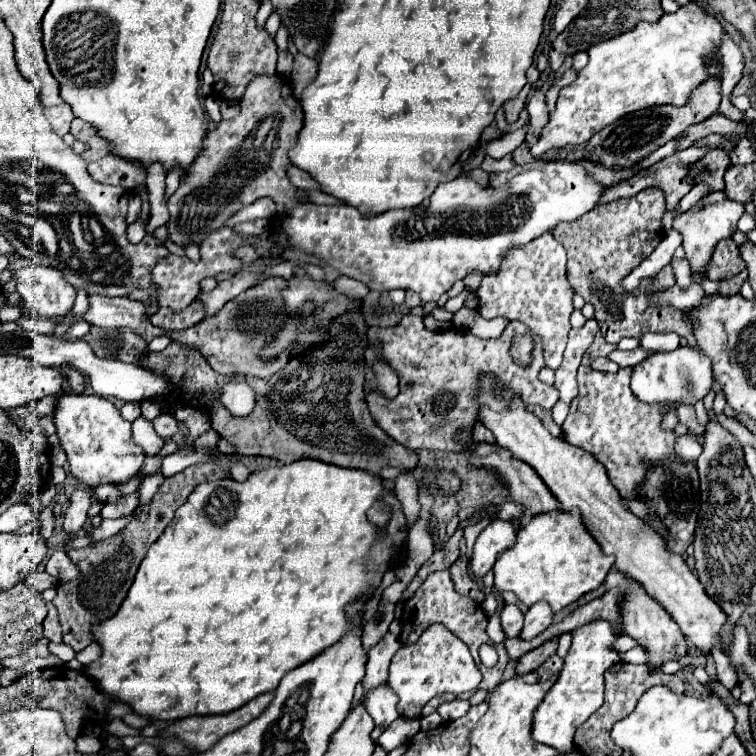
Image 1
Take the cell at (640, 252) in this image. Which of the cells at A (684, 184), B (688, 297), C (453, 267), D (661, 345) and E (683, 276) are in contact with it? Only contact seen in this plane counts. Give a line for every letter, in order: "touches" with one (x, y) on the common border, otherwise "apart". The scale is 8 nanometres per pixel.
A: touches (637, 193)
B: touches (666, 302)
C: touches (573, 220)
D: touches (661, 331)
E: touches (673, 274)

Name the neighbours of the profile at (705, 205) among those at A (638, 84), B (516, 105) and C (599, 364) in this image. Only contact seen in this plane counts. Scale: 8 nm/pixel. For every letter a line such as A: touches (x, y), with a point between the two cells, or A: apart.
A: apart
B: apart
C: apart

